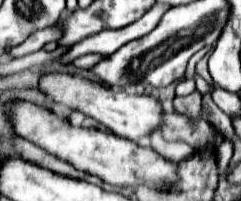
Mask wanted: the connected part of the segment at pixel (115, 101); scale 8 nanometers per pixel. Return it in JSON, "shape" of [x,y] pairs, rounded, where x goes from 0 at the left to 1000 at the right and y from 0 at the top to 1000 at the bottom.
{"shape":[[[216,358],[216,368],[174,368],[158,398],[158,448],[199,478],[216,507],[257,517],[290,547],[332,547],[340,567],[407,597],[415,617],[432,617],[456,657],[531,687],[531,697],[581,697],[589,677],[614,677],[639,637],[664,637],[664,567],[672,567],[672,527],[656,498],[639,498],[631,478],[539,478],[506,448],[473,448],[448,438],[415,408],[365,398],[332,368],[257,368],[257,358]]]}

